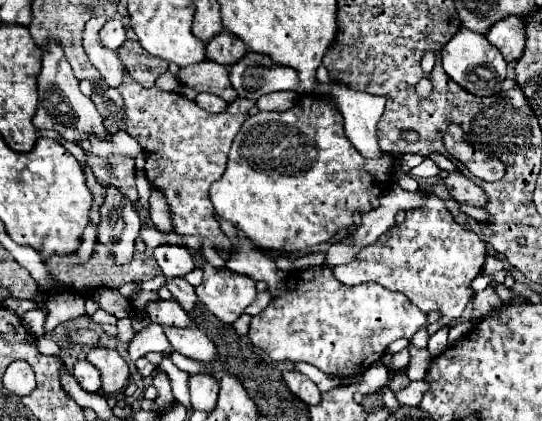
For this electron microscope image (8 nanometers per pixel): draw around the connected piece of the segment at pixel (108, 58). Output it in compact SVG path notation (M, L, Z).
M98 16L86 24L86 28L84 28L84 50L90 58L90 62L98 68L98 72L106 80L106 84L110 88L118 88L118 84L122 84L122 76L124 76L126 68L114 50L108 50L102 46L98 32L104 24L106 24L106 18L102 18L102 16Z

